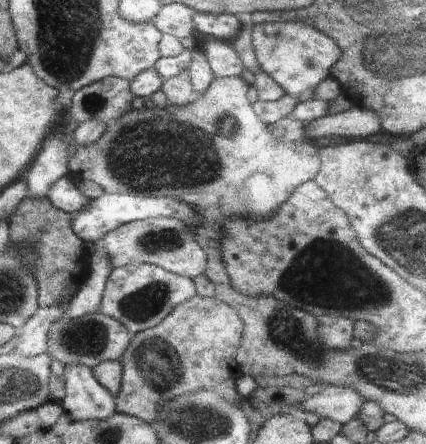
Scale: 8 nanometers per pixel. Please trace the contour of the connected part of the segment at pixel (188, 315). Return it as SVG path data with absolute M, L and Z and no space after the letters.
M195 294L172 309L155 327L132 335L125 353L119 359L122 365L122 382L115 397L116 413L127 414L149 423L155 422L160 406L176 397L198 390L211 390L231 404L239 404L235 381L243 376L243 373L234 357L240 347L243 328L243 321L230 305L215 296L204 297Z

